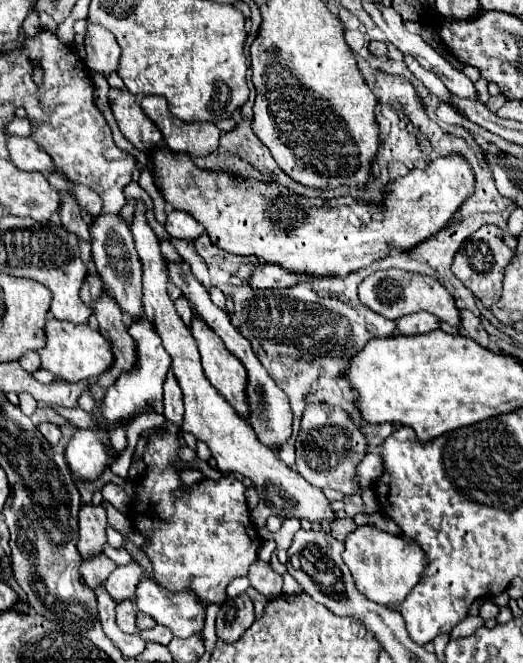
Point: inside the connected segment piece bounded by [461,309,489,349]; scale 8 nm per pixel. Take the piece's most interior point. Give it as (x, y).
(474, 329)

